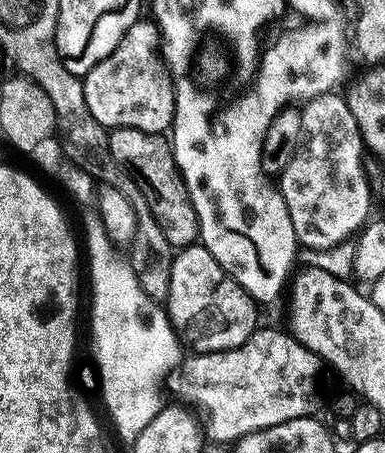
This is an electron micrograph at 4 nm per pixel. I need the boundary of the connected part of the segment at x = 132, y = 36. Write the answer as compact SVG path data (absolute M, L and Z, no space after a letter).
M137 20L136 23L122 36L122 40L88 74L83 75L82 81L86 92L86 108L90 108L90 116L98 120L105 128L125 126L138 128L142 132L164 134L173 125L176 116L176 85L173 82L169 64L162 53L162 37L160 28L155 21Z

